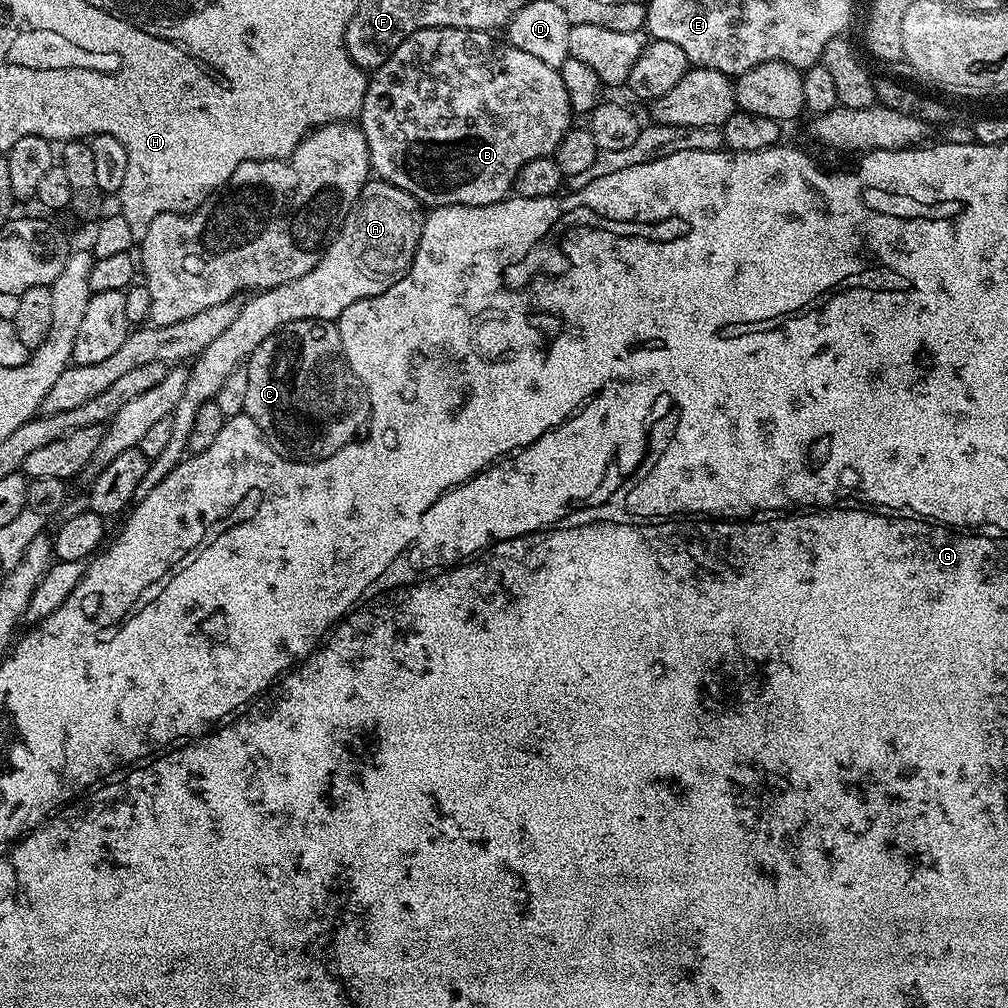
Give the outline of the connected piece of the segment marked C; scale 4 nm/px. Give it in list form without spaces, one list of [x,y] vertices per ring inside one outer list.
[[[292,320],[290,323],[282,325],[274,334],[270,334],[270,338],[266,338],[262,342],[262,346],[258,346],[258,350],[254,350],[252,356],[248,357],[246,367],[248,369],[248,377],[246,378],[246,406],[244,407],[244,412],[250,418],[254,418],[254,422],[262,430],[262,434],[268,439],[269,444],[280,455],[286,456],[290,460],[299,460],[302,464],[310,464],[314,460],[325,460],[334,454],[338,454],[338,450],[342,450],[347,444],[353,443],[358,436],[356,431],[359,428],[361,431],[365,427],[370,411],[366,393],[356,375],[350,370],[348,363],[344,361],[340,329],[333,321]]]

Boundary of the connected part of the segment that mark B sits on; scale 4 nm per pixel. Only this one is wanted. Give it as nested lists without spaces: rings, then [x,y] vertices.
[[[423,28],[407,36],[392,51],[390,58],[368,76],[366,98],[362,98],[358,123],[364,131],[366,146],[370,150],[372,172],[379,179],[406,190],[424,206],[445,208],[447,204],[465,204],[471,208],[481,208],[487,204],[497,204],[512,192],[512,183],[516,181],[518,170],[522,170],[526,162],[534,162],[534,158],[552,156],[555,153],[556,147],[574,124],[570,98],[566,98],[566,86],[562,86],[559,68],[546,66],[542,58],[534,58],[534,54],[526,54],[526,50],[513,48],[507,42],[499,44],[496,38],[490,32],[465,28]]]

